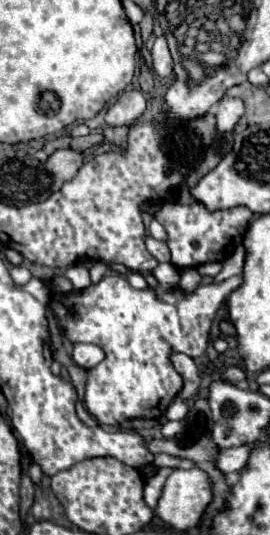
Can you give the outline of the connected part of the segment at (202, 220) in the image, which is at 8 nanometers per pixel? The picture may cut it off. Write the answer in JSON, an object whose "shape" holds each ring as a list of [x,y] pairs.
{"shape":[[[164,203],[160,211],[156,211],[154,219],[158,219],[168,233],[168,247],[172,251],[172,265],[178,269],[198,267],[208,261],[224,261],[232,255],[236,245],[242,241],[248,221],[252,213],[246,207],[234,207],[228,211],[210,213],[202,203],[182,205],[182,203]]]}

